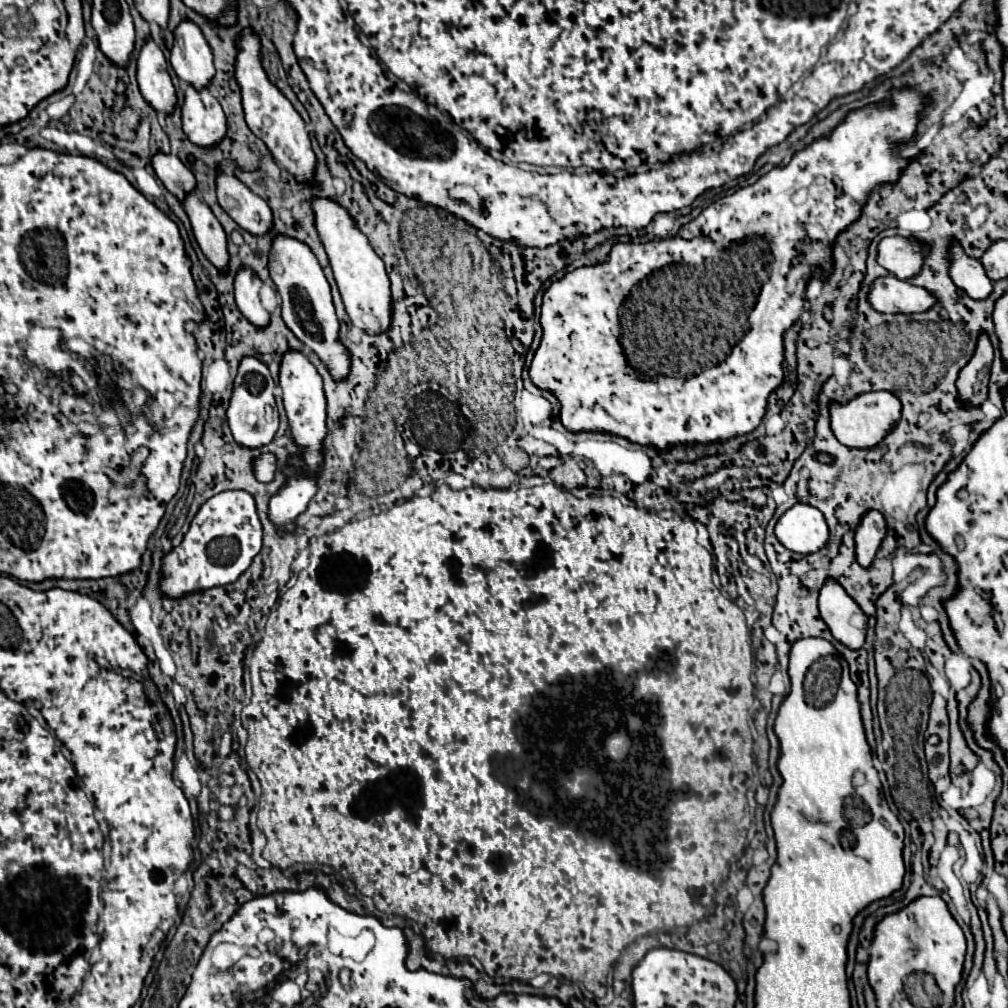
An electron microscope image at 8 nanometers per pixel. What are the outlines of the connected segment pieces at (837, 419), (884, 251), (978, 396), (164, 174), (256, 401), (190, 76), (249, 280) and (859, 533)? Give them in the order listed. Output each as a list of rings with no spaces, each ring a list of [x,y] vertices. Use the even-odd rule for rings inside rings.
[[[890,392],[858,394],[856,398],[852,398],[846,404],[832,400],[830,402],[830,428],[832,428],[834,436],[838,438],[838,442],[842,442],[844,446],[850,446],[850,448],[876,446],[886,436],[886,430],[890,430],[890,426],[894,426],[894,422],[898,422],[900,408],[902,406],[900,406],[898,398],[894,398],[894,394],[890,394]]]
[[[902,236],[882,238],[878,244],[878,264],[900,280],[910,280],[922,268],[922,246]]]
[[[982,330],[970,362],[960,370],[960,376],[956,380],[960,400],[972,402],[972,404],[982,404],[986,400],[992,358],[994,358],[994,350],[992,350],[990,338]]]
[[[156,152],[152,156],[152,168],[156,176],[160,178],[160,182],[166,186],[166,190],[172,192],[178,200],[182,200],[186,192],[196,188],[194,174],[190,174],[190,170],[174,154]]]
[[[246,356],[242,358],[238,366],[238,374],[234,380],[234,394],[228,406],[228,424],[232,430],[232,436],[238,444],[248,448],[260,448],[268,444],[276,430],[278,430],[278,408],[274,402],[274,380],[258,358]]]
[[[182,20],[174,30],[174,46],[170,64],[180,80],[204,88],[214,76],[212,50],[192,20]]]
[[[238,268],[236,276],[234,276],[234,292],[236,292],[236,306],[238,310],[258,328],[264,328],[270,322],[270,314],[266,312],[266,308],[260,302],[260,278],[256,276],[256,272],[252,268]]]
[[[868,510],[856,530],[854,530],[854,542],[856,542],[856,560],[860,566],[870,566],[882,538],[886,536],[886,520],[878,510]]]

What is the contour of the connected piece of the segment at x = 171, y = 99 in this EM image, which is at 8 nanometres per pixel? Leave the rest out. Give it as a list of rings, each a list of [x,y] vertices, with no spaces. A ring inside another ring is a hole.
[[[148,38],[138,54],[138,70],[136,70],[138,86],[144,100],[154,108],[170,114],[176,104],[176,90],[168,74],[168,62],[160,50],[160,46]]]

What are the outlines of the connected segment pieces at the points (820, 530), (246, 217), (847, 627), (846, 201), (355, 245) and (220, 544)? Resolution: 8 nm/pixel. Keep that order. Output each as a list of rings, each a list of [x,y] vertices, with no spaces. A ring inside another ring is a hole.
[[[804,502],[794,504],[778,518],[774,534],[788,550],[798,554],[818,552],[828,542],[828,526],[824,514]]]
[[[218,170],[216,196],[222,210],[250,234],[266,234],[272,226],[272,210],[234,174]]]
[[[834,578],[824,580],[818,602],[820,616],[828,624],[832,636],[852,650],[862,648],[868,616]]]
[[[894,90],[890,104],[866,106],[858,112],[848,114],[848,118],[832,132],[828,140],[812,142],[808,148],[794,154],[788,166],[774,168],[768,174],[764,174],[756,184],[740,188],[738,192],[716,200],[706,210],[702,210],[698,218],[684,224],[674,238],[646,242],[646,244],[614,244],[604,264],[576,268],[574,272],[568,272],[562,280],[552,282],[552,286],[544,292],[542,300],[540,324],[544,336],[530,364],[530,378],[538,388],[552,390],[554,396],[560,400],[562,424],[570,432],[610,432],[630,442],[656,446],[660,450],[666,450],[668,446],[674,444],[728,440],[736,434],[752,432],[764,416],[768,394],[774,388],[778,388],[784,378],[782,334],[804,312],[802,294],[806,282],[814,276],[820,276],[822,270],[828,266],[826,262],[828,252],[820,248],[820,242],[812,242],[808,238],[808,226],[820,226],[826,232],[828,240],[832,242],[838,236],[838,230],[844,230],[850,222],[854,222],[854,218],[858,218],[862,202],[866,202],[868,194],[878,184],[898,180],[908,158],[896,156],[896,146],[898,142],[914,136],[920,110],[922,110],[922,96],[918,96],[914,90]],[[744,238],[758,238],[768,250],[766,254],[768,260],[764,264],[768,280],[760,286],[760,292],[756,294],[756,303],[748,316],[749,328],[744,338],[720,364],[704,368],[700,374],[678,376],[678,378],[658,376],[642,380],[638,372],[628,364],[628,358],[620,344],[620,310],[630,294],[630,288],[640,284],[652,272],[670,264],[682,262],[690,266],[700,266],[706,258],[712,258],[730,246],[758,248],[758,250],[762,248],[758,240],[744,240]],[[740,240],[756,242],[756,246],[740,246],[738,244]],[[804,246],[810,246],[808,256],[802,250]]]
[[[320,196],[312,198],[312,212],[314,212],[314,226],[330,258],[334,278],[352,324],[368,334],[384,332],[390,324],[390,280],[386,276],[384,262],[374,252],[370,240],[356,226],[348,210],[340,206],[336,200]]]
[[[228,490],[202,504],[182,544],[164,556],[162,592],[180,598],[192,590],[206,590],[236,582],[262,550],[262,524],[252,494]]]

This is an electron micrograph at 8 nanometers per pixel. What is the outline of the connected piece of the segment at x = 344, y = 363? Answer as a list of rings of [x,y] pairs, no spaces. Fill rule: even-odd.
[[[278,234],[272,240],[270,248],[270,258],[268,258],[268,270],[270,278],[276,284],[276,290],[282,298],[282,318],[286,326],[310,348],[314,350],[320,360],[330,368],[334,378],[344,378],[350,372],[350,360],[346,358],[346,348],[338,342],[338,318],[332,306],[332,296],[330,296],[330,284],[314,256],[308,244],[286,236]]]

